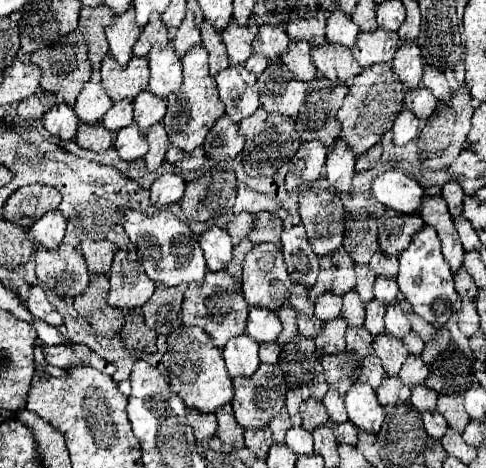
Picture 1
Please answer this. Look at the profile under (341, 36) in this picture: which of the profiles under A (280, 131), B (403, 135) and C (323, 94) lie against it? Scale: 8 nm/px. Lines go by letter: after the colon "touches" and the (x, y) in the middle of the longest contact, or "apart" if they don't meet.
A: apart
B: apart
C: apart

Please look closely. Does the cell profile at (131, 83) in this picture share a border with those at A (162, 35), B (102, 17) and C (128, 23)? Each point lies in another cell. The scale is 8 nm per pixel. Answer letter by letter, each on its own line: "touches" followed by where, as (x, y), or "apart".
A: touches (139, 55)
B: touches (102, 59)
C: touches (117, 59)

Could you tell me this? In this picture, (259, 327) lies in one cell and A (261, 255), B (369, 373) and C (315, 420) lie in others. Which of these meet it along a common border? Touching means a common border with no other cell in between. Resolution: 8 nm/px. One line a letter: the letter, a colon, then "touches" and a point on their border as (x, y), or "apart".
A: touches (265, 307)
B: apart
C: apart

